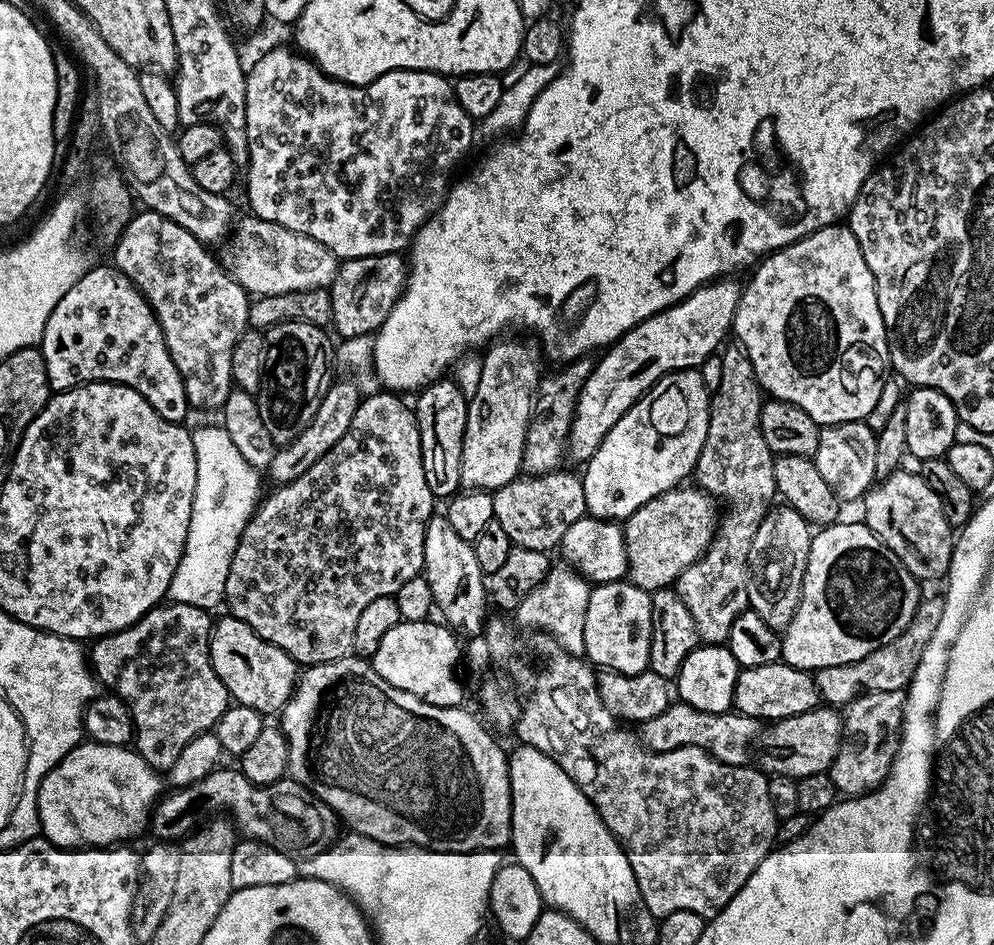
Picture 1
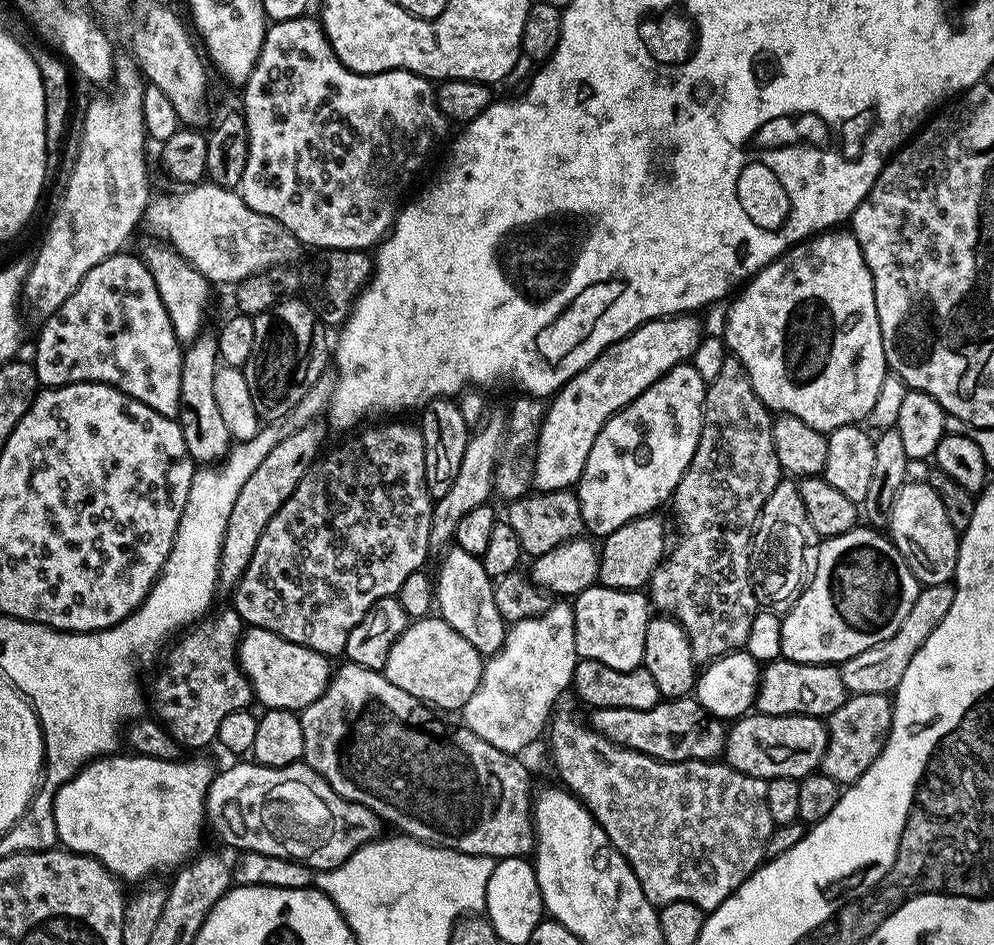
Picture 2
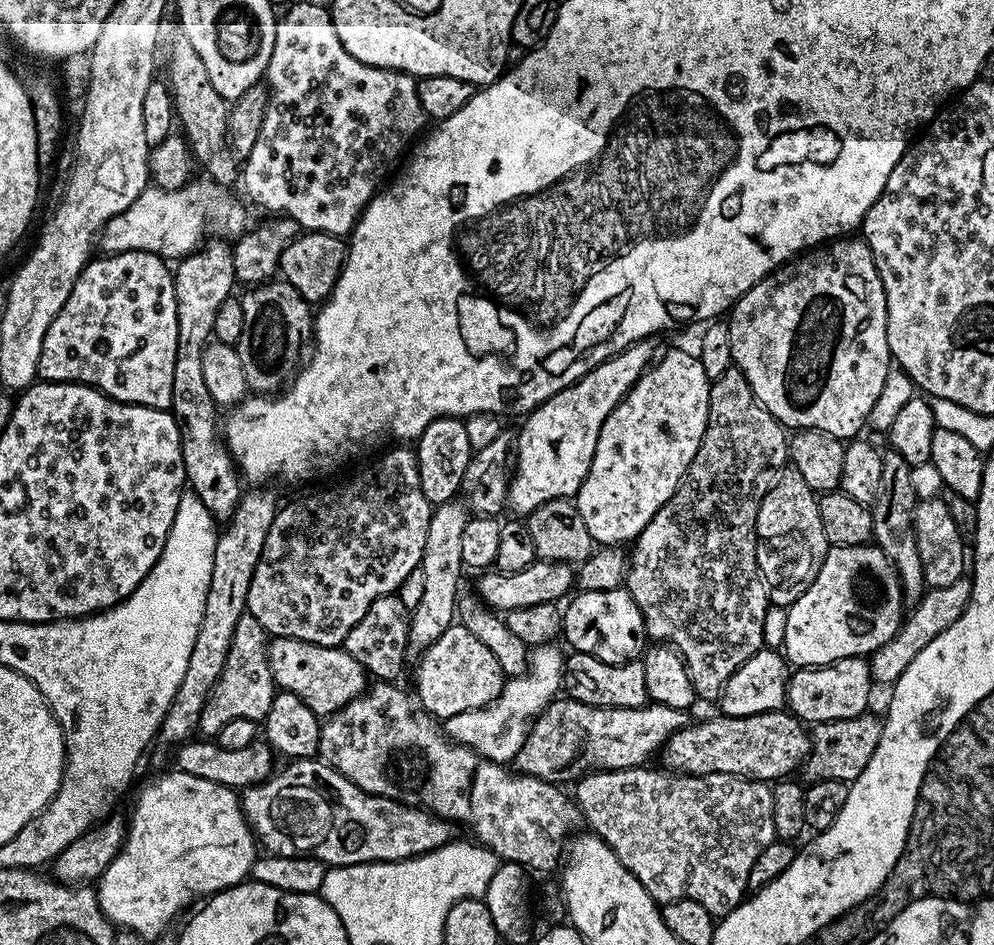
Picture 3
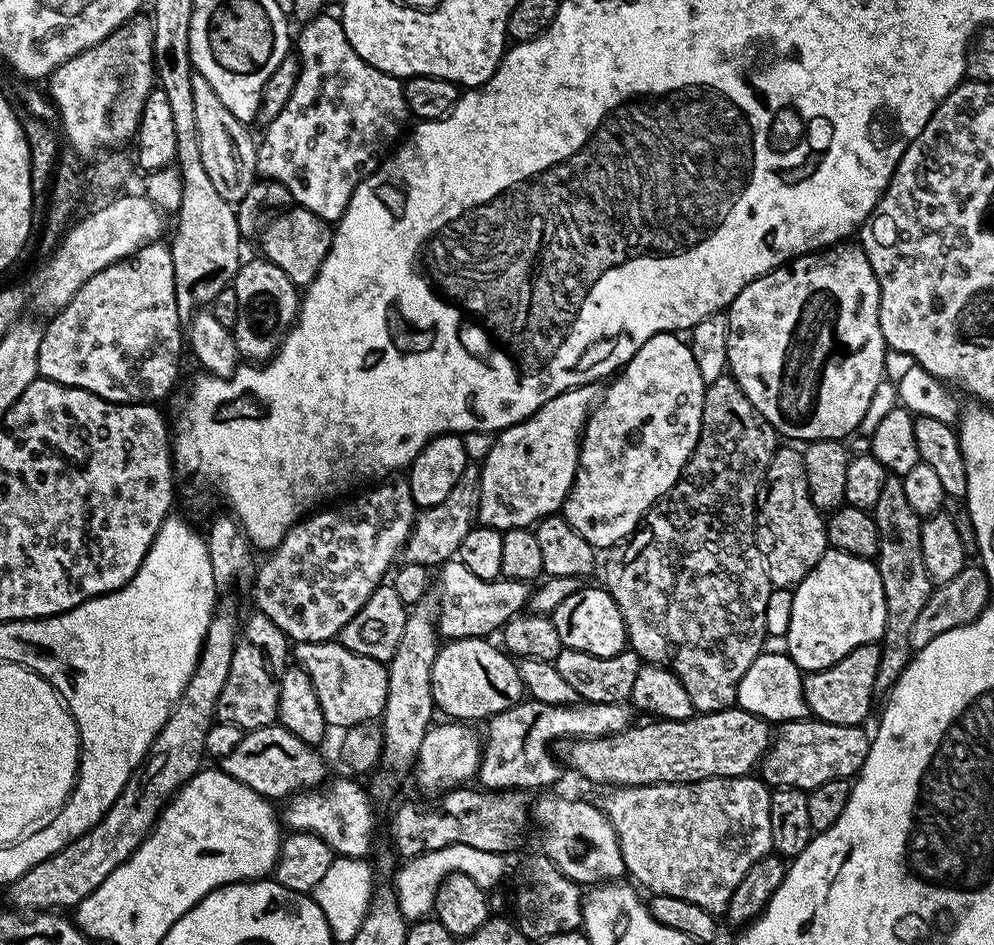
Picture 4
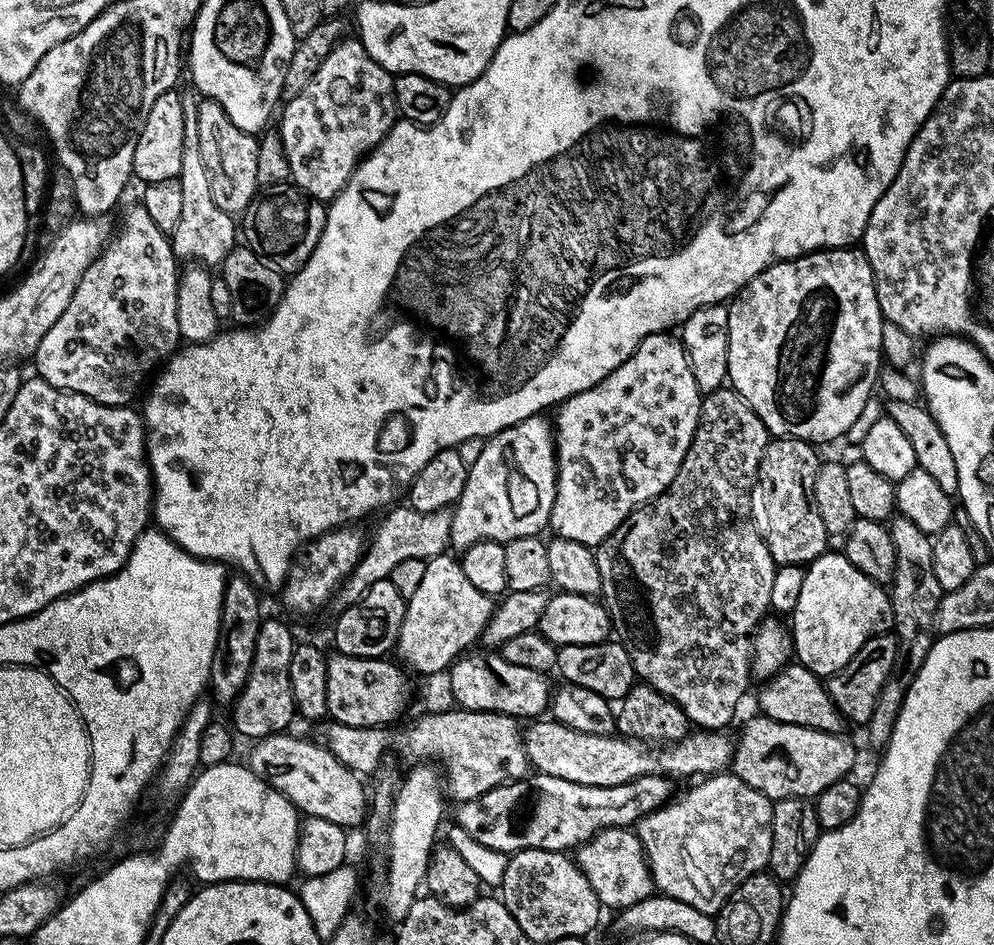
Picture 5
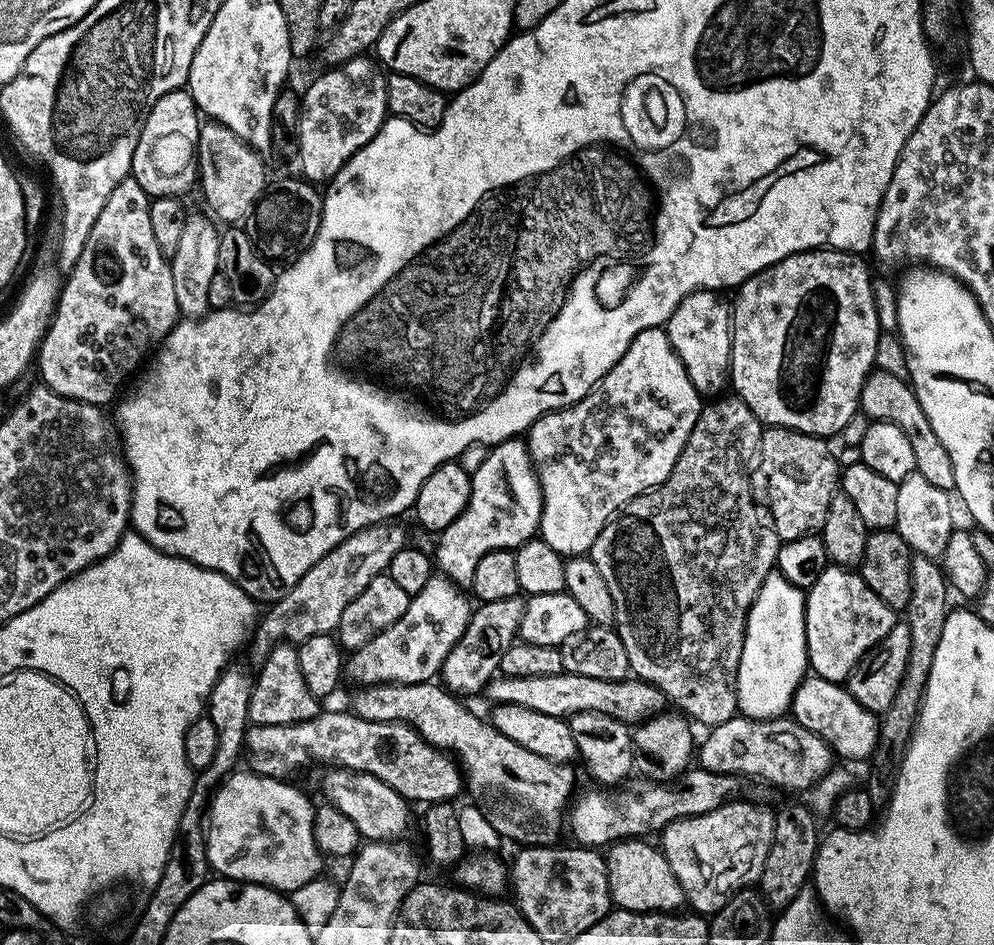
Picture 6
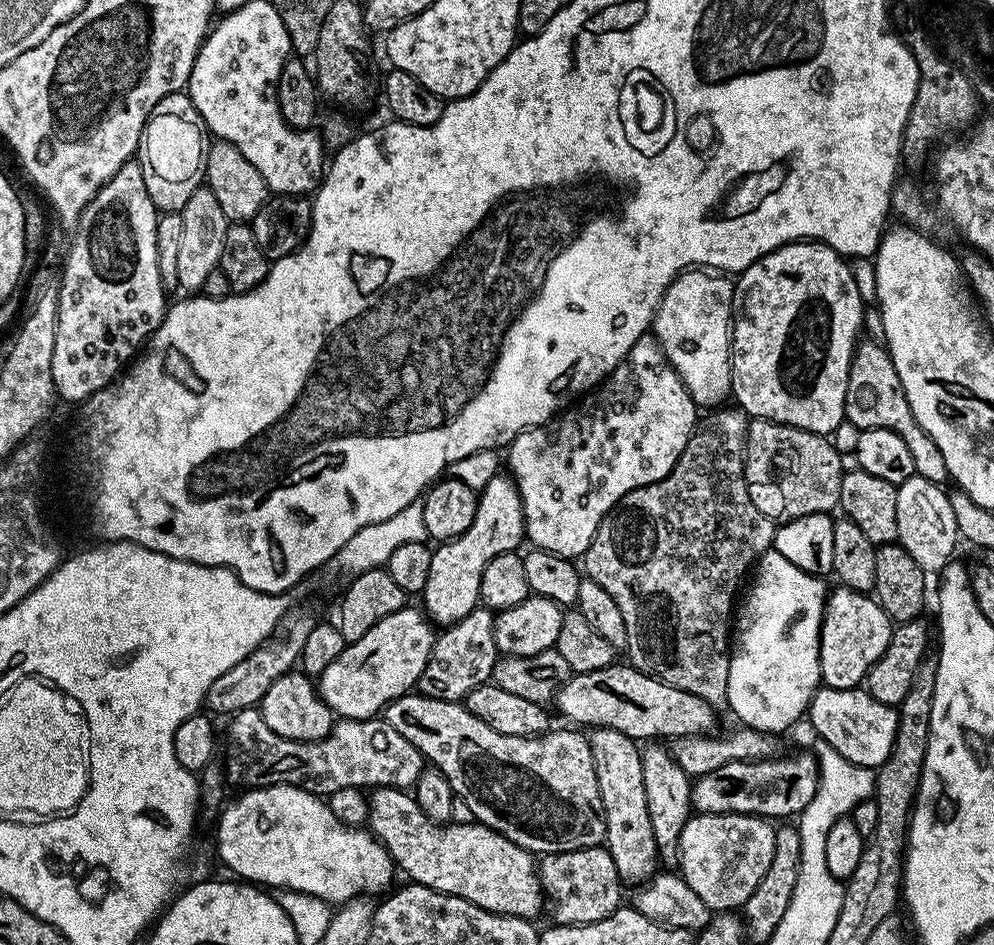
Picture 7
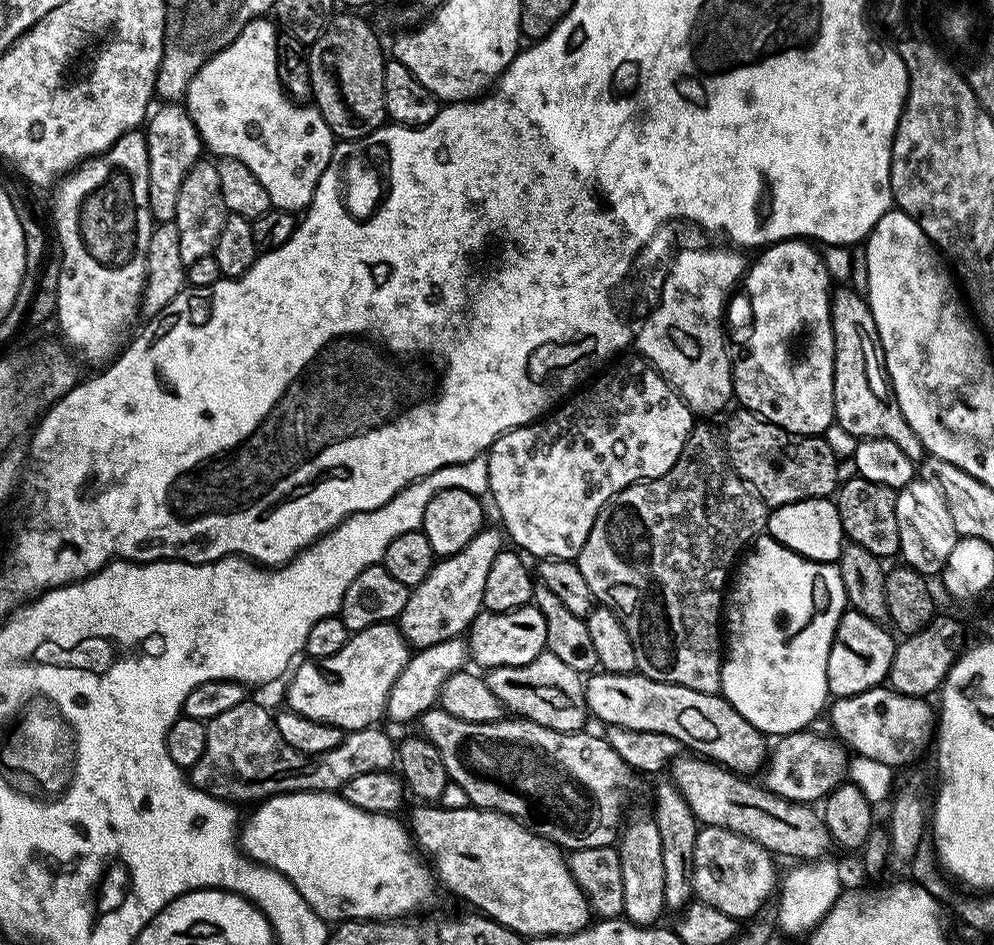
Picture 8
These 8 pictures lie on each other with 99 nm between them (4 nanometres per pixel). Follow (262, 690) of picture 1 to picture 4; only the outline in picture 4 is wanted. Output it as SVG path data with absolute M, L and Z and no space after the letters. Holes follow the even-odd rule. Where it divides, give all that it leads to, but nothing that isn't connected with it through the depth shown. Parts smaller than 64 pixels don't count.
M338 642L296 644L294 660L306 670L306 674L310 674L310 682L314 682L318 702L322 705L322 714L333 729L347 730L359 724L379 721L383 717L388 670L381 661L354 654Z

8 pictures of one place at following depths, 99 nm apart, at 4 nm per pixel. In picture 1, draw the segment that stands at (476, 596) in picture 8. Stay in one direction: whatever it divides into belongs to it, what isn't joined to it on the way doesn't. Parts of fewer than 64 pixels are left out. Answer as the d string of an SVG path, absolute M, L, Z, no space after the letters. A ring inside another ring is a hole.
M720 278L715 282L709 282L686 299L680 300L674 307L646 318L611 345L603 353L605 356L593 363L592 372L586 378L580 396L576 399L572 428L568 431L567 455L569 457L572 455L574 459L580 460L579 462L586 462L598 450L602 438L606 438L614 422L618 422L618 418L622 418L622 414L626 414L626 410L630 410L630 406L634 406L634 402L638 402L641 396L653 388L666 373L686 368L699 369L700 365L706 362L706 358L713 355L725 343L724 335L729 335L741 291L741 285L739 283L736 285L732 278Z

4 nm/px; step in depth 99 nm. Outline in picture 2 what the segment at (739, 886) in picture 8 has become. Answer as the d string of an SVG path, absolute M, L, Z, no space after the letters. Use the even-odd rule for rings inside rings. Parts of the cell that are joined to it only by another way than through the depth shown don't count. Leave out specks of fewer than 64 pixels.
M557 711L550 720L550 733L552 732L552 760L554 763L556 763L557 774L560 775L561 781L559 780L559 783L563 785L567 791L571 792L572 795L575 796L585 808L587 808L588 813L602 826L602 830L606 835L608 835L612 845L614 845L614 847L622 853L622 855L626 858L628 865L634 870L634 874L638 878L638 882L642 886L642 890L646 894L646 898L649 900L649 902L651 902L651 904L653 904L653 906L663 906L665 904L669 904L670 902L694 902L699 908L702 909L704 913L707 914L715 910L718 906L722 906L722 902L726 902L726 898L730 898L730 894L734 894L734 890L738 890L738 886L742 886L742 882L746 882L746 878L751 876L761 864L765 863L766 853L768 850L768 839L770 838L770 834L772 833L774 827L770 816L770 810L767 809L767 780L760 780L757 778L757 776L747 776L746 774L742 774L738 770L731 768L731 766L729 766L729 764L726 762L713 762L710 760L683 760L677 764L671 764L665 760L654 760L652 757L644 756L640 752L635 752L629 748L623 748L621 744L610 742L605 738L604 735L601 734L601 732L596 731L595 728L589 726L587 723L585 723L585 721L584 725L582 721L575 720L570 713L559 712L560 711Z

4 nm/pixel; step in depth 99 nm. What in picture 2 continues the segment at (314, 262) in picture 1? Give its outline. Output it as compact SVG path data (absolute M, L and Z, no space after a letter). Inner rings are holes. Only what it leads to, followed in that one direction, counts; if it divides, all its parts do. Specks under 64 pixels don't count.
M211 182L191 185L177 196L155 197L144 211L143 223L153 237L171 244L216 286L235 286L256 272L287 264L298 249L294 234L282 222L250 210L239 191Z

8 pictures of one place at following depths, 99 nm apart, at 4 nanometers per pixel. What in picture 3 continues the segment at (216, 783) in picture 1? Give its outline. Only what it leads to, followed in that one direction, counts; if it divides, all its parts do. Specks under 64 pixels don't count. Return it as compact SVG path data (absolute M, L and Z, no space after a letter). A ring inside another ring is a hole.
M309 758L306 760L292 760L284 769L273 771L267 780L263 780L261 784L251 784L242 792L242 807L244 815L248 818L248 824L252 827L253 833L261 845L264 844L269 853L274 856L285 855L287 844L292 844L291 851L296 854L306 856L315 856L317 860L321 860L325 866L350 866L351 864L385 864L386 862L394 862L395 860L409 860L412 856L421 856L426 852L432 852L435 848L440 848L443 844L453 843L452 828L453 821L443 820L441 816L435 816L427 808L413 808L410 804L400 804L397 800L391 800L385 796L375 796L366 790L362 790L358 786L354 786L354 782L350 782L350 778L346 778L341 772L337 772L331 764L320 758Z

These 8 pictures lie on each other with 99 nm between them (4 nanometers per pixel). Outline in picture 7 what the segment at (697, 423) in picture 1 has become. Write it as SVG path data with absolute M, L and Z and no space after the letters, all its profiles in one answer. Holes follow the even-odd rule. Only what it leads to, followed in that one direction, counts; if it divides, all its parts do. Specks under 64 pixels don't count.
M652 334L638 338L628 355L603 381L599 392L600 396L594 397L589 404L581 408L573 407L572 416L565 420L557 419L556 428L530 428L519 432L507 445L506 468L509 468L507 471L520 495L524 534L533 549L569 558L583 557L602 518L622 497L636 488L656 484L666 478L670 470L674 470L698 423L698 409L692 395L682 378L672 369L672 363L665 358L664 351Z

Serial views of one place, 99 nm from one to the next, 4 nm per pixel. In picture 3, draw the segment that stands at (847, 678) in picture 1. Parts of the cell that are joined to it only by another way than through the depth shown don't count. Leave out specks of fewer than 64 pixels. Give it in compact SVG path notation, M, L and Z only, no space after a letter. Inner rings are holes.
M962 578L950 586L928 588L924 597L918 603L911 605L909 612L912 613L909 616L907 613L903 617L894 638L890 638L890 642L886 642L877 652L872 653L870 663L873 681L877 685L895 684L896 679L906 670L906 666L910 666L910 662L914 662L914 658L918 658L918 654L922 650L926 650L926 646L930 646L930 642L934 642L934 638L938 638L938 634L942 630L946 630L954 622L958 622L958 618L966 610L971 597L972 582L968 578Z

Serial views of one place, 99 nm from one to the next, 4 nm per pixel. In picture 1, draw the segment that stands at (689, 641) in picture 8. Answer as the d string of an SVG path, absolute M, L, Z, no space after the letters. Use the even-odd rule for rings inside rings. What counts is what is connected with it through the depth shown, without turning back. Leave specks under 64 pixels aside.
M739 346L727 348L725 347L719 353L722 362L722 382L710 396L710 403L707 407L706 442L698 454L698 462L694 469L695 483L717 501L724 500L724 512L722 508L722 515L716 525L716 535L713 536L712 543L708 545L704 555L692 563L676 579L674 585L675 592L682 598L686 610L690 610L694 618L697 637L710 644L724 644L734 622L748 608L750 579L748 555L752 552L752 543L758 526L764 521L764 517L768 515L778 496L774 482L774 453L770 450L770 446L766 446L766 438L762 438L760 429L761 386L756 380L754 366L743 348Z

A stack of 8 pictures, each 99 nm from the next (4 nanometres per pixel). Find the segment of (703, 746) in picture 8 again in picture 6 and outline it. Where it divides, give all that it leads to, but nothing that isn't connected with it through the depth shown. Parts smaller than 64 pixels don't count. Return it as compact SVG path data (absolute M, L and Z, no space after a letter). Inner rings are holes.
M559 672L549 676L505 676L497 674L483 688L483 695L492 699L493 705L513 704L538 710L538 714L550 714L567 718L582 710L598 710L600 714L610 714L623 724L635 726L641 720L657 715L666 708L666 697L652 684L639 678L629 678L618 682L606 682L602 678L582 678L578 674Z

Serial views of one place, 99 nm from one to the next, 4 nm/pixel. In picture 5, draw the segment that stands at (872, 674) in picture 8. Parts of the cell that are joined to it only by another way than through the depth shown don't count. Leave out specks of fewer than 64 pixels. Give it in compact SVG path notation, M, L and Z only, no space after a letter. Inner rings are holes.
M825 551L823 556L807 565L802 594L798 594L796 609L790 613L790 639L794 656L805 668L821 678L833 676L870 638L883 636L892 628L892 602L889 593L881 585L875 584L858 566L854 566L839 551Z

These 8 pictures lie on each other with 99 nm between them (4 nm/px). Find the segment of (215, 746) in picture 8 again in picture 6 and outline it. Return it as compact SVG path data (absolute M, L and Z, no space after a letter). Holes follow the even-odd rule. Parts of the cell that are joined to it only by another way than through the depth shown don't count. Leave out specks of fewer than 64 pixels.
M322 710L314 718L310 718L306 722L298 722L297 724L287 724L286 726L270 726L269 724L252 724L248 732L244 735L244 751L247 767L251 771L257 772L259 776L274 776L277 778L288 778L291 772L296 772L299 768L304 768L307 764L324 764L323 766L331 766L333 768L349 768L355 772L365 772L366 774L374 774L374 778L382 778L382 782L386 782L386 786L394 786L394 790L398 790L398 794L402 794L405 800L415 802L415 800L424 800L425 805L437 802L455 801L455 796L462 792L462 772L458 767L457 761L453 759L449 753L434 747L430 742L422 739L415 730L408 724L395 724L394 722L370 722L366 718L356 715L351 710L345 712L328 712Z

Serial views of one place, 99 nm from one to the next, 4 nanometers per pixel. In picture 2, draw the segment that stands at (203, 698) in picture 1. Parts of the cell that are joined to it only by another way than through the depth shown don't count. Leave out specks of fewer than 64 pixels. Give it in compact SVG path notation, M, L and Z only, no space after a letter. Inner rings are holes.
M232 606L215 612L189 627L179 637L181 640L163 653L164 665L156 672L152 696L150 692L151 707L156 707L155 719L184 750L215 745L222 718L245 711L254 700L238 659L240 638L246 631L244 620Z

